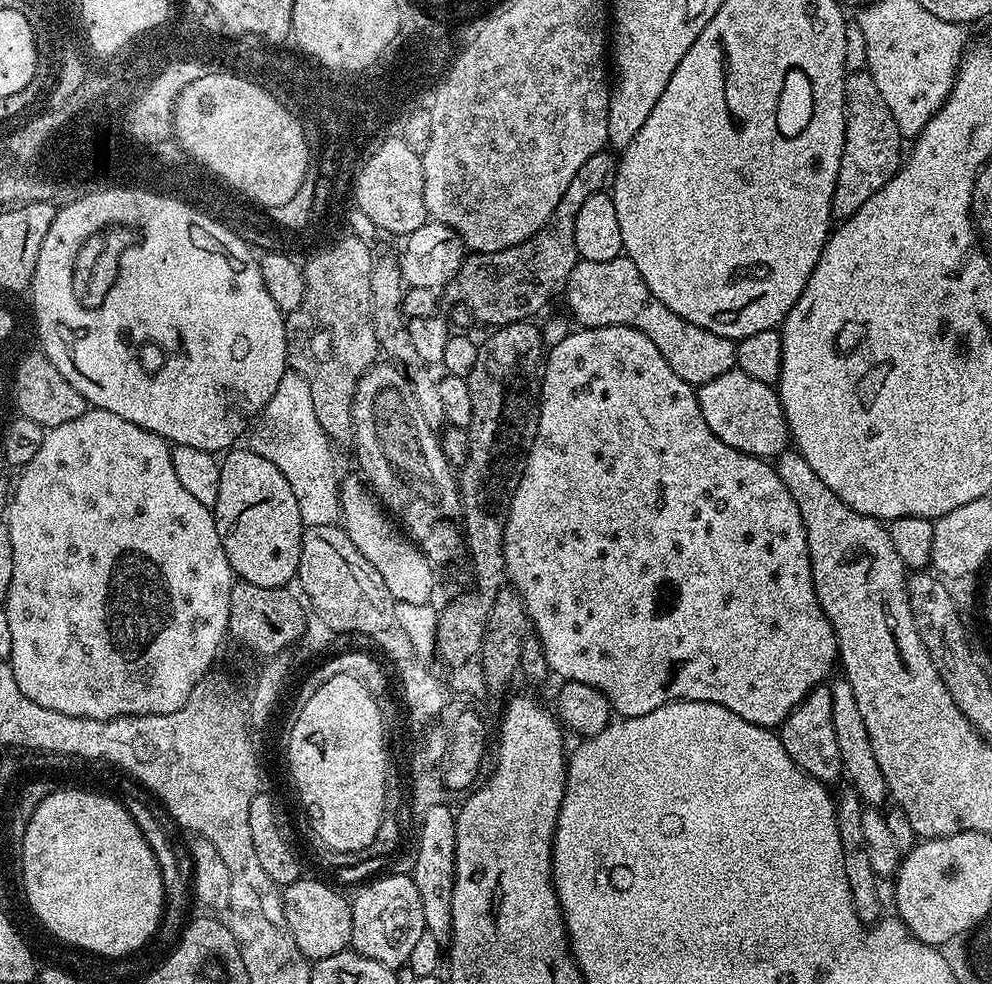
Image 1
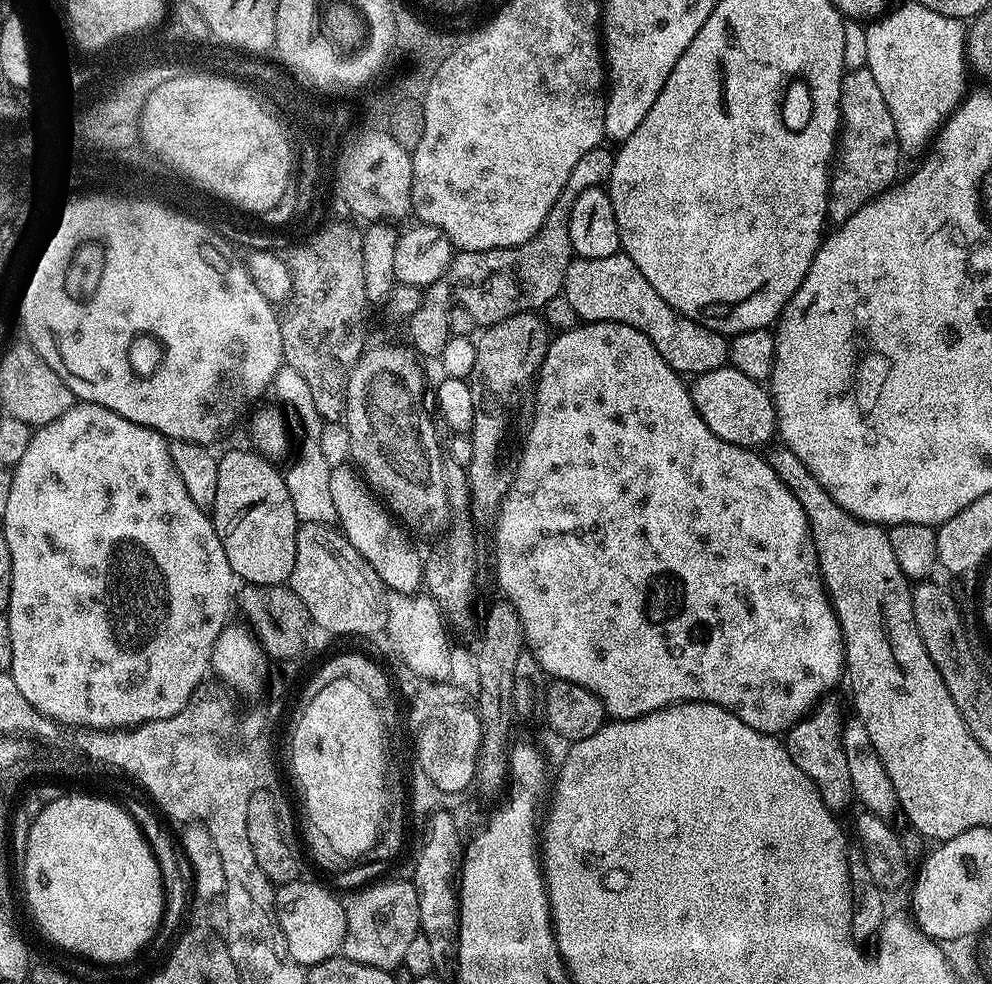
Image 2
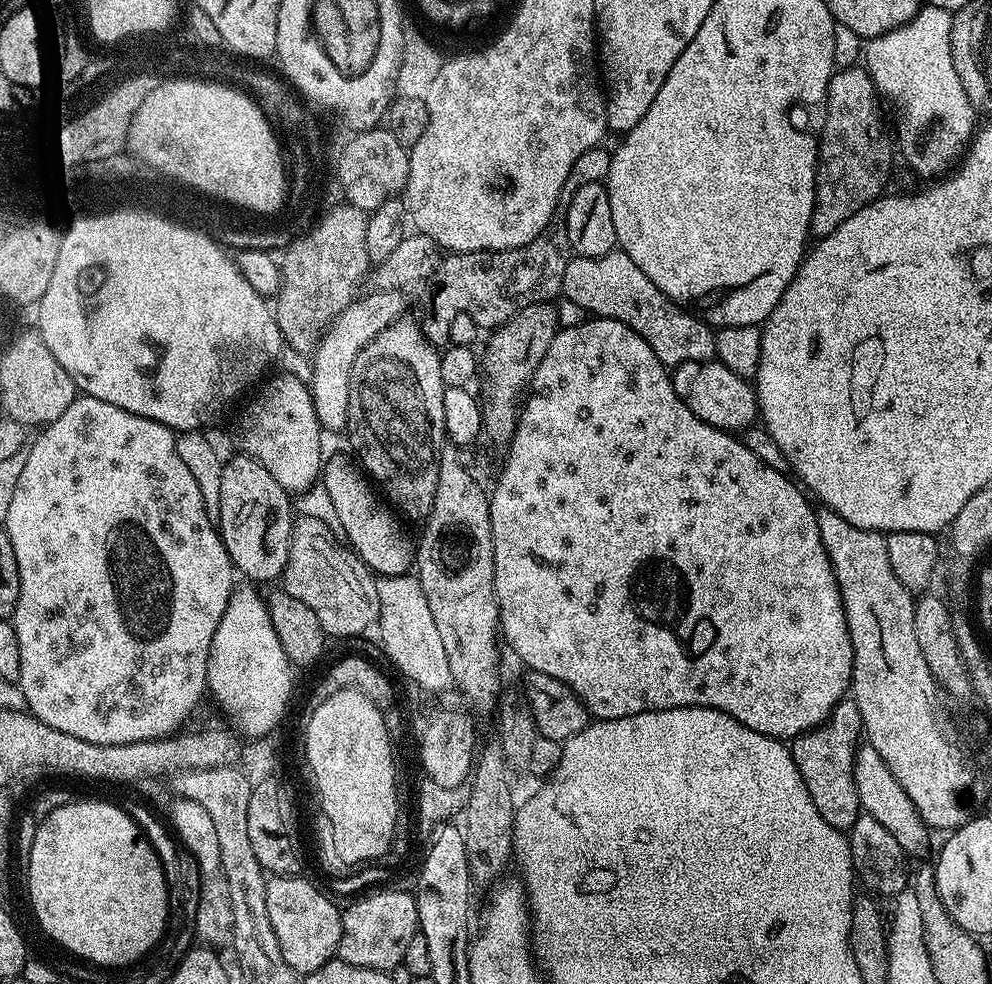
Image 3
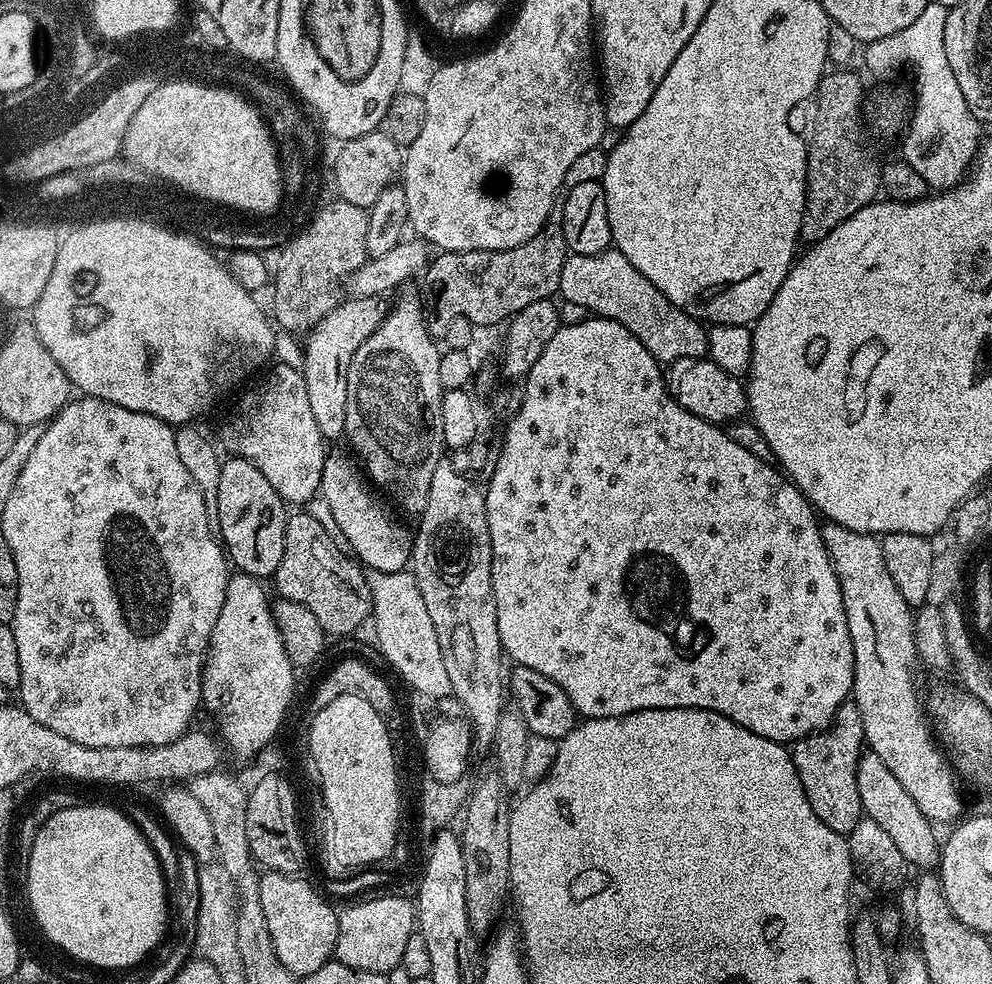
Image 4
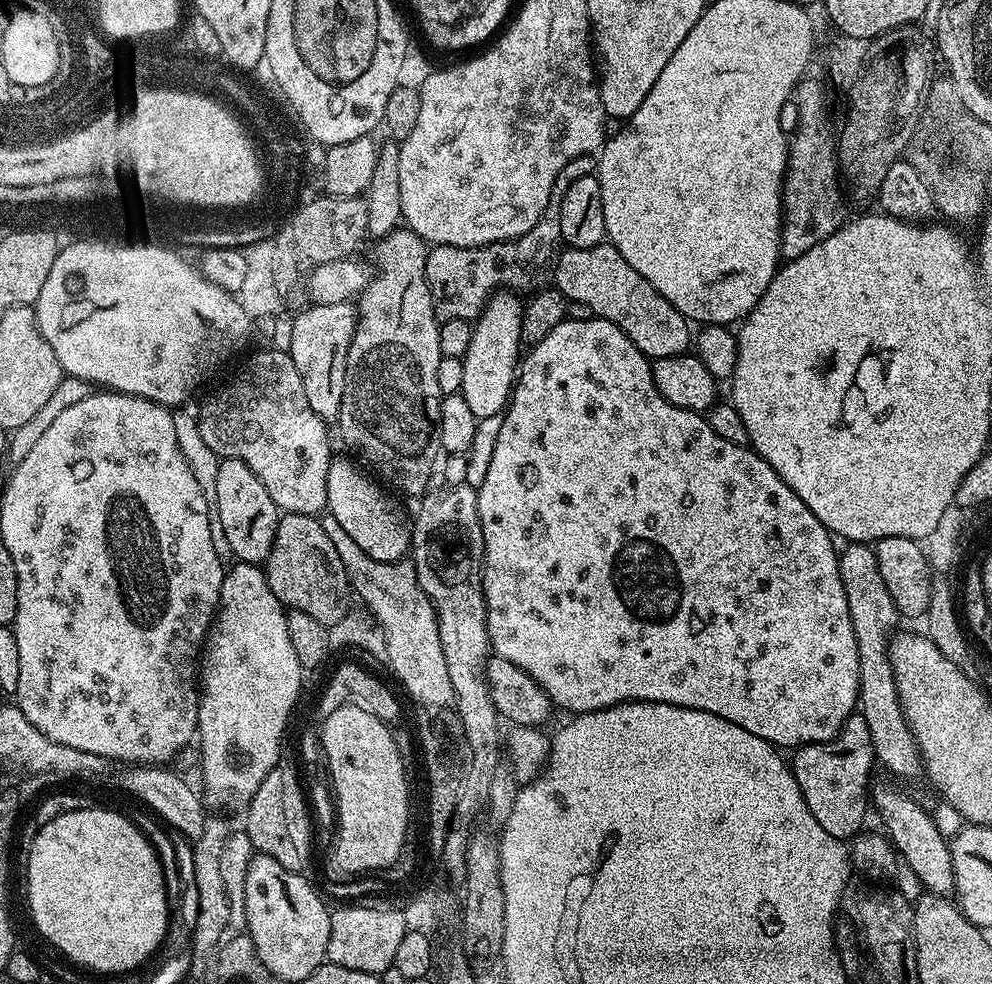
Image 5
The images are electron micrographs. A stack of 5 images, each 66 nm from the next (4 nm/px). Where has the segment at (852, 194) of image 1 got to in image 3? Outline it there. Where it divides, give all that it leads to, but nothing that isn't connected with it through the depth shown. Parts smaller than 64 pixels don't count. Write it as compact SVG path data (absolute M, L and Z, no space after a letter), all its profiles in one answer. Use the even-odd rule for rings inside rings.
M863 66L855 68L842 68L832 73L832 81L828 84L828 99L826 101L826 109L828 113L824 116L824 133L818 136L818 163L816 166L816 205L814 206L814 214L812 215L812 231L811 235L816 238L823 238L830 235L838 226L842 226L842 222L846 222L846 218L850 218L850 214L854 214L862 206L866 206L870 201L875 200L877 196L885 191L884 188L888 184L888 179L892 176L892 152L894 156L894 140L884 129L884 120L880 117L880 104L878 99L878 90L874 86L874 82L870 78L868 69Z

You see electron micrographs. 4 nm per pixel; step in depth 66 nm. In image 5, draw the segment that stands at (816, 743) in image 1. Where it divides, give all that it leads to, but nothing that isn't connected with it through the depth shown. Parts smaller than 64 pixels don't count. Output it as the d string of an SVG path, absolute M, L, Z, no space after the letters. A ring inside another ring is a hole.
M859 714L849 716L835 738L817 744L802 744L793 756L796 757L791 757L791 770L818 826L837 842L848 842L859 836L868 812L870 816L872 767L875 769L878 764L874 738L870 736L866 718Z

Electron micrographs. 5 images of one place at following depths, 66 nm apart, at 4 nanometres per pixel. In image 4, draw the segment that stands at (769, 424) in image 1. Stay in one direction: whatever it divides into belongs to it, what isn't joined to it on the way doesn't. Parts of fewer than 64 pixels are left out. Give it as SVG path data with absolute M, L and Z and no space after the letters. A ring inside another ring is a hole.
M678 358L664 368L664 385L668 387L668 392L674 402L678 402L678 406L717 426L727 426L748 412L745 385L707 358Z

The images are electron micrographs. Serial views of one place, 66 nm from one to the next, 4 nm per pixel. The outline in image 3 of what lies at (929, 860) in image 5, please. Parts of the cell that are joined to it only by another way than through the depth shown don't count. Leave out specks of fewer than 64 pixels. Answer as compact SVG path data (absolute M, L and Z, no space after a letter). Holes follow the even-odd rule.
M861 743L856 749L854 786L858 786L861 809L890 830L905 854L926 853L924 851L928 848L928 835L930 835L928 825L918 814L914 802L910 802L906 790L902 790L902 786L898 786L898 778L894 778L894 774L890 774L890 766L886 766L886 762L882 762L882 754L878 754L878 750L874 750L874 746L870 743Z

